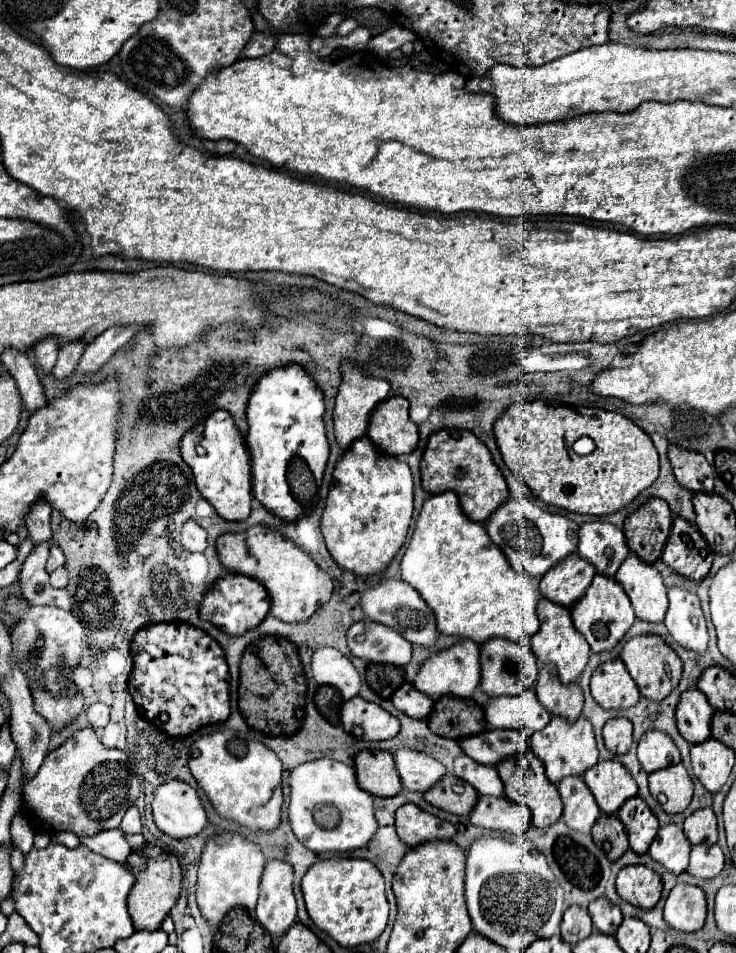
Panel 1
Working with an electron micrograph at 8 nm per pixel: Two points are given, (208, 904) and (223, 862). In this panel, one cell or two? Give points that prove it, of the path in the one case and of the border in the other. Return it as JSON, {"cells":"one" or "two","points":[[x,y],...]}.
{"cells":"one","points":[[218,883]]}

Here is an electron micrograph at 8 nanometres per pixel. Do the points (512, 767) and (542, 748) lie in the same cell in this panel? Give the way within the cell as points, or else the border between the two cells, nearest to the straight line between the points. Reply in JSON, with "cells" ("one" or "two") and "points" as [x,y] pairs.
{"cells":"two","points":[[530,749],[532,749],[533,754],[541,760],[542,765],[545,767],[548,781],[557,785]]}

